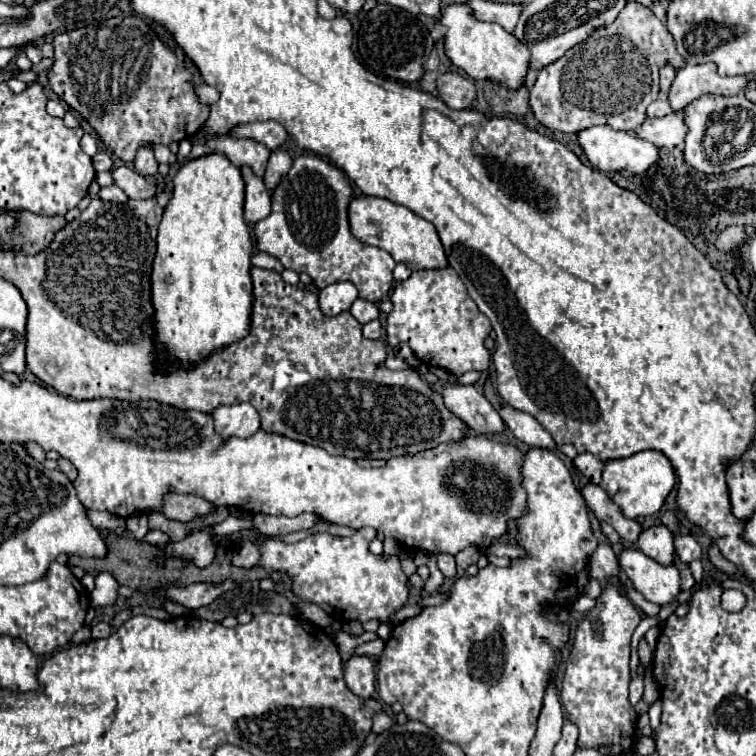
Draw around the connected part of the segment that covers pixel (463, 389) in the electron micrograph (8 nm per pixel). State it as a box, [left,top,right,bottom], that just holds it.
[442,385,506,435]

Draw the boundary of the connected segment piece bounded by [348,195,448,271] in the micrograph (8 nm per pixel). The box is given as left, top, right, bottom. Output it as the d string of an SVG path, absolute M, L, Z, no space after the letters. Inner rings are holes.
M362 195L362 197L356 197L350 203L348 217L350 217L352 233L356 237L360 237L368 245L378 245L380 249L388 251L398 263L410 265L412 271L448 267L448 259L444 255L444 249L442 249L442 259L438 259L438 255L440 255L440 237L438 237L436 227L430 221L414 215L410 209L398 207L388 199L364 197Z

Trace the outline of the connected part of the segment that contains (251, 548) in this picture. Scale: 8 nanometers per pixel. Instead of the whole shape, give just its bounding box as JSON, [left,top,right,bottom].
[234,541,260,569]

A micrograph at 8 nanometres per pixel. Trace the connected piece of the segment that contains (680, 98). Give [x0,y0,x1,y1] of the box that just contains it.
[668,63,748,111]

